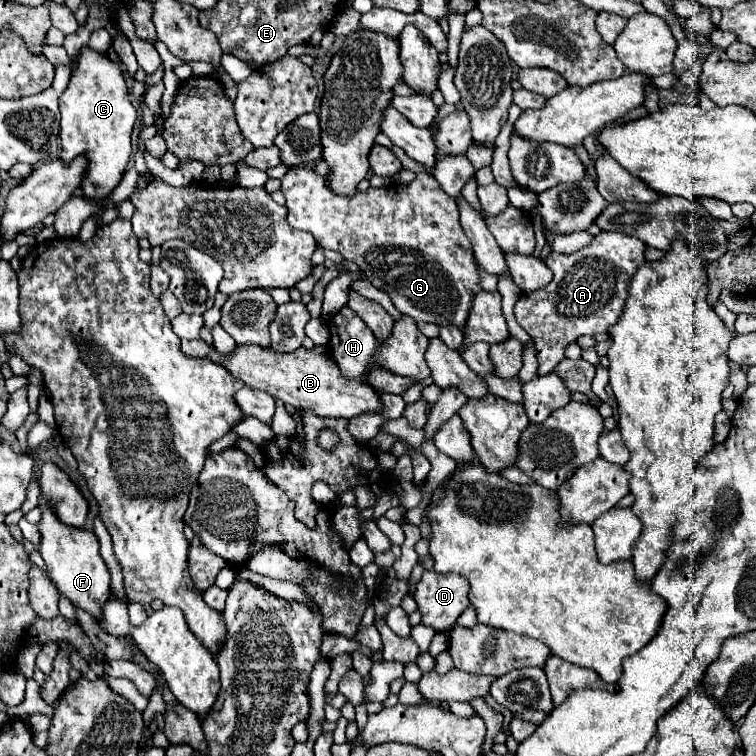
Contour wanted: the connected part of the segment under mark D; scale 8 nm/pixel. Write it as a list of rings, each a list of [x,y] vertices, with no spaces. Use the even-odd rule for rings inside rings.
[[[425,571],[415,589],[415,601],[423,615],[423,623],[435,631],[447,633],[469,607],[469,583],[461,575],[437,575]]]

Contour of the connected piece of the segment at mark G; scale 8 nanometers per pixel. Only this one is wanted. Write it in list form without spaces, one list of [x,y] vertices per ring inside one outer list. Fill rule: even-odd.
[[[289,167],[281,183],[281,193],[285,195],[289,209],[287,221],[291,227],[313,233],[319,247],[339,251],[347,261],[359,265],[365,277],[377,289],[385,291],[403,315],[435,325],[455,325],[463,333],[475,293],[481,291],[479,269],[473,259],[471,243],[459,225],[457,203],[437,187],[437,181],[429,173],[417,173],[409,185],[369,187],[365,193],[357,191],[353,197],[329,191],[323,177],[311,167]]]

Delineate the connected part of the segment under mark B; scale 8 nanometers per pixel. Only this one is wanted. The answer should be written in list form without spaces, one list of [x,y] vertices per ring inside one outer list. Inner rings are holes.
[[[193,339],[193,341],[181,341],[181,351],[187,357],[199,357],[209,359],[221,367],[225,367],[233,377],[241,379],[251,389],[259,389],[269,393],[275,399],[281,399],[285,405],[291,405],[301,411],[313,411],[319,417],[341,417],[341,419],[353,419],[361,413],[381,413],[383,403],[381,397],[373,387],[367,383],[361,383],[357,379],[345,379],[333,359],[333,353],[329,347],[315,347],[305,349],[299,347],[293,353],[277,353],[271,347],[259,347],[255,343],[237,345],[233,353],[221,355],[213,345]]]

